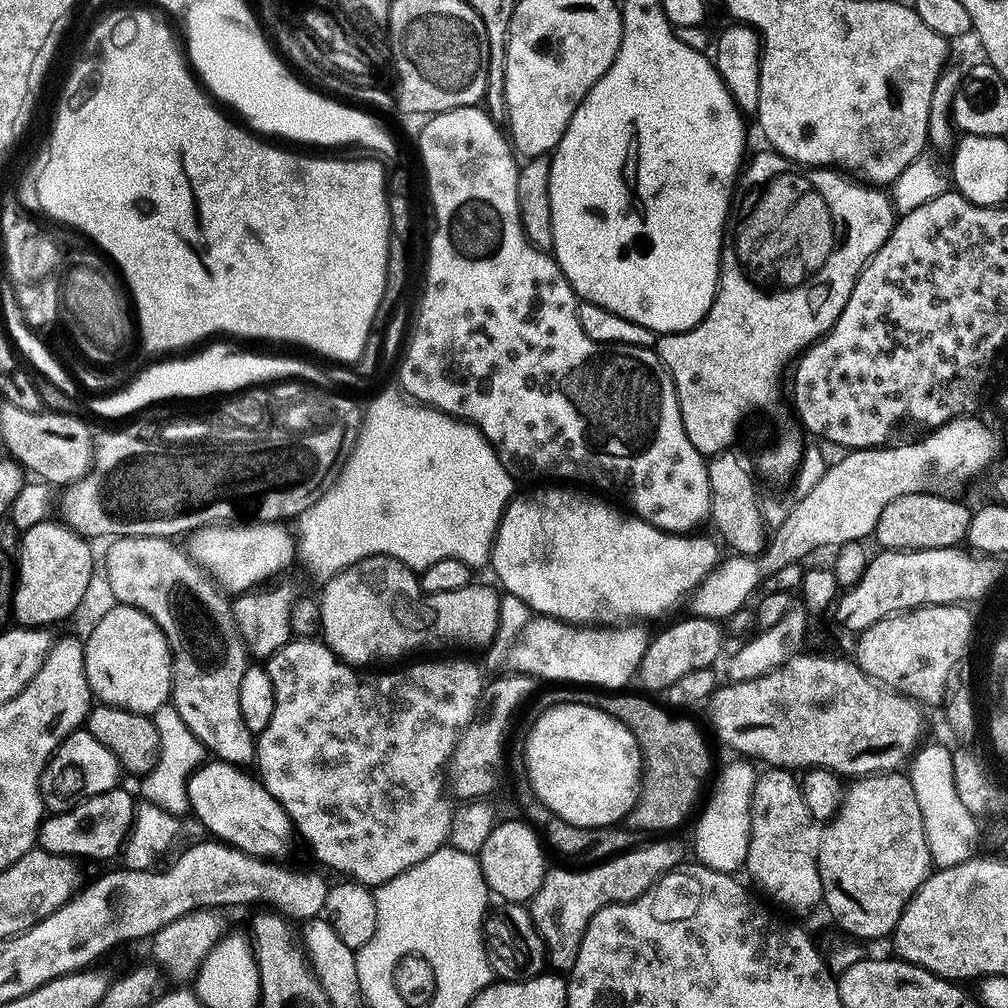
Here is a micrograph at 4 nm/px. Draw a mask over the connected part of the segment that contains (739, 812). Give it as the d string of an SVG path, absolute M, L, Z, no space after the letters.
M736 762L719 776L714 784L714 791L707 801L706 807L699 813L700 825L696 828L696 856L705 868L713 868L715 872L729 874L739 873L745 867L751 844L752 798L755 794L758 772L748 762Z

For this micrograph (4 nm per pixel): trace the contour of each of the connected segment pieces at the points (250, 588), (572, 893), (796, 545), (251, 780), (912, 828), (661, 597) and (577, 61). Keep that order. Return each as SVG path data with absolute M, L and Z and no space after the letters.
M233 522L231 524L215 524L213 528L201 528L191 533L192 545L187 545L186 551L225 592L233 597L243 596L263 589L275 576L288 572L292 563L298 560L298 540L287 523L265 524L263 522Z
M660 838L657 844L645 843L630 852L623 852L603 864L583 870L553 867L545 876L538 894L530 901L532 923L547 945L547 963L557 973L570 974L582 950L582 938L594 918L611 904L629 904L644 896L664 876L670 875L685 863L684 848L676 838Z
M959 416L952 419L946 426L933 429L927 436L918 442L902 446L885 446L869 448L866 451L849 451L840 462L829 467L824 478L820 480L814 490L803 495L800 502L787 513L784 523L775 529L766 550L758 557L752 557L755 572L753 585L760 586L775 579L778 573L788 566L801 564L816 550L832 548L832 550L846 546L849 543L864 542L871 539L875 533L878 519L899 498L910 494L930 493L932 495L951 495L964 487L980 474L984 473L996 458L996 451L1000 442L995 432L982 420L981 417Z
M208 762L193 772L188 781L191 815L196 815L205 828L216 835L213 837L217 841L227 844L230 848L237 848L238 851L251 856L259 856L262 860L287 861L287 856L292 852L292 843L297 843L298 840L292 819L255 775L247 776L244 772L247 771L243 767L223 762Z
M907 775L865 776L853 784L844 793L840 813L823 829L823 907L842 931L860 940L887 941L908 904L933 875L931 848L922 809Z
M544 486L541 492L532 492L529 496L517 495L509 504L508 510L500 523L500 530L496 535L496 544L492 547L490 568L496 571L500 579L499 587L507 595L520 598L532 608L537 617L550 620L560 620L564 624L577 626L620 626L625 622L648 622L644 620L660 620L667 612L672 612L680 603L687 601L693 592L697 592L702 582L722 563L720 548L712 540L700 536L704 534L689 534L687 536L674 536L671 532L663 532L661 528L655 528L646 523L635 514L627 511L615 512L610 505L599 495L587 496L587 491L573 490L568 486Z
M514 10L502 88L508 103L510 143L525 161L551 157L559 148L581 102L614 66L623 33L622 12Z

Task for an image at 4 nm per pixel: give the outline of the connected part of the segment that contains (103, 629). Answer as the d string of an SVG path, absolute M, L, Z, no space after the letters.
M123 606L107 614L99 623L97 630L98 643L108 648L112 657L109 658L108 664L90 662L86 666L84 673L88 675L88 684L92 688L93 697L101 705L121 708L124 711L152 718L160 707L172 699L172 649L168 647L168 639L164 637L164 631L145 612Z

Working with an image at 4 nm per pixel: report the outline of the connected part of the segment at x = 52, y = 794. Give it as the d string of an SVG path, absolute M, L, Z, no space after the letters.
M87 730L75 732L62 742L44 772L40 783L44 807L52 814L68 812L95 796L116 790L121 783L120 776L122 777L120 762L106 746L102 746Z

